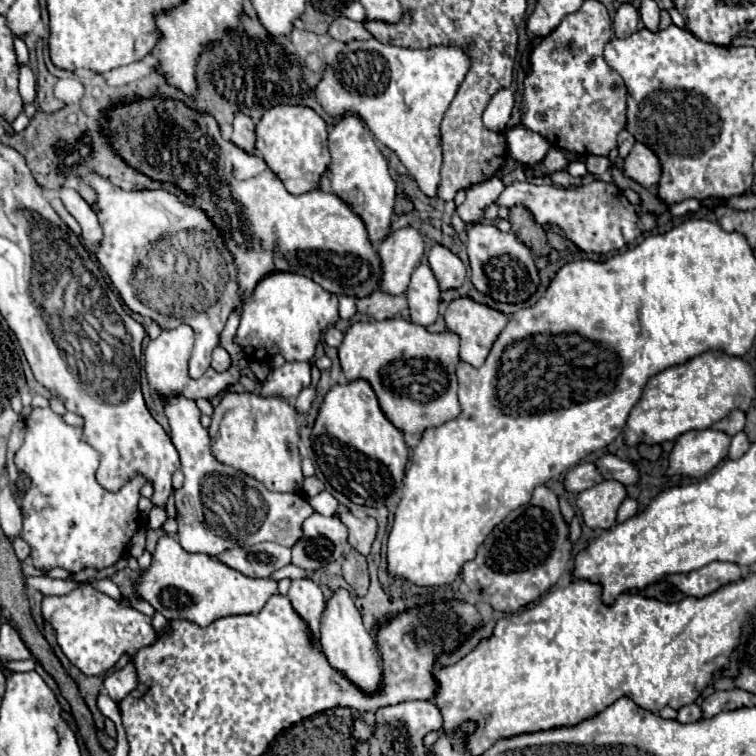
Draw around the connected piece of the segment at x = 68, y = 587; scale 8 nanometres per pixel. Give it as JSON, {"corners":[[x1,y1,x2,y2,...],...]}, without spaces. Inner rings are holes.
{"corners":[[26,578,26,586,40,590,42,594,68,594,72,592,76,586,80,586,82,582,76,580,54,580,54,578]]}

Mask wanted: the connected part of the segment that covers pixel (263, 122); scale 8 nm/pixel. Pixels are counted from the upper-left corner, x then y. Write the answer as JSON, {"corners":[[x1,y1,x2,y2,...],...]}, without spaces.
{"corners":[[272,106,256,124,256,150,290,194,310,192,330,164,326,122,308,106]]}

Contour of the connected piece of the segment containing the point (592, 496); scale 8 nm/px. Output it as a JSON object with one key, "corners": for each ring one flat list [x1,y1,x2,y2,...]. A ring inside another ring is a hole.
{"corners":[[604,480,576,496,582,520,588,528,610,528,616,524,616,510,626,498,626,490,616,480]]}

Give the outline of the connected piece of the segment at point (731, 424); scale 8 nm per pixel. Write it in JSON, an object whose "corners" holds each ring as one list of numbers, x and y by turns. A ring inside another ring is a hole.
{"corners":[[732,410,726,418,714,422,712,428,714,428,714,430,722,430,722,432,726,432,728,436,734,436,736,432,740,432,740,430,744,428,744,420,746,420,746,418,744,418,744,412,742,412,742,410]]}

